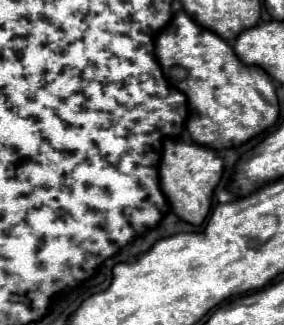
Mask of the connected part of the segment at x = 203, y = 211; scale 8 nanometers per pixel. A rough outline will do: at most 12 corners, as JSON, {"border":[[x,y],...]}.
{"border":[[166,138],[160,188],[198,226],[222,178],[214,148]]}

